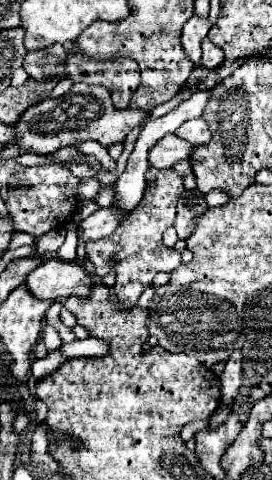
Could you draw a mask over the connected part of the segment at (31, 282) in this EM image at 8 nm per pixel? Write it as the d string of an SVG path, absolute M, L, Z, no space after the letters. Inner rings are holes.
M48 259L40 263L28 277L24 279L24 285L36 299L58 299L58 297L86 297L90 293L90 287L94 285L92 277L80 267L76 261L60 261L60 259Z

